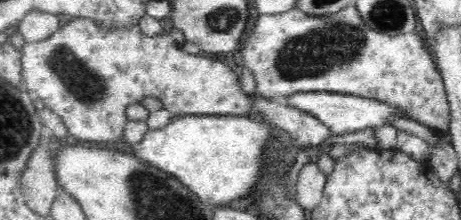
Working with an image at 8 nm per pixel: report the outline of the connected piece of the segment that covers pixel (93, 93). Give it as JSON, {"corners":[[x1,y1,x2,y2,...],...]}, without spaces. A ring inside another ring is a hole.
{"corners":[[75,18,65,26,60,26,49,38,39,42,25,42,21,48,21,76,24,89,34,98,43,100,45,106,56,112,68,128,68,134,86,142,112,142,124,139,125,124,127,124,127,115,125,110,133,103,139,103,145,97,157,98,163,103,163,108,176,115,205,115,205,116,235,116,247,118,252,112,252,97,239,88,235,72,229,68,229,65,216,59,211,60,201,55,187,53,183,49,183,43,175,41,169,34,160,33,156,36,146,36,139,29,139,25,121,30,105,30,98,28,93,21,87,21,85,18]]}

